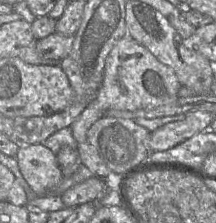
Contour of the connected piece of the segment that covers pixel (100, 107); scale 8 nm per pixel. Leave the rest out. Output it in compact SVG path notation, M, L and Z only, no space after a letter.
M129 36L120 39L112 48L105 61L103 81L95 96L85 110L71 124L71 132L77 142L81 163L96 177L108 183L113 172L98 155L96 149L87 141L87 131L91 125L102 118L108 110L135 111L152 109L175 101L182 89L175 72L161 63L147 48Z

